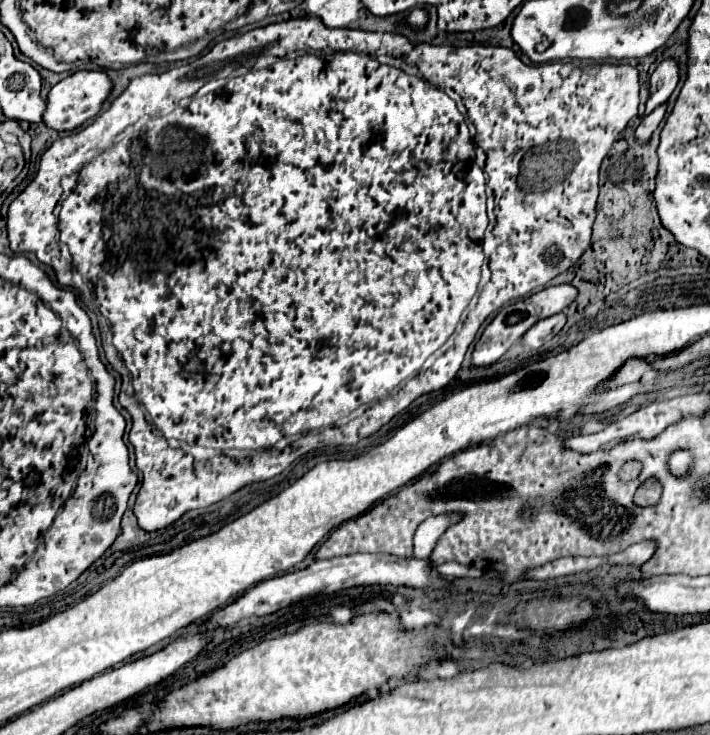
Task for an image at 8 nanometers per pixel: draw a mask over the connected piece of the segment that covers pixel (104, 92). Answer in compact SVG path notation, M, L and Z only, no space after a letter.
M81 70L71 74L69 78L61 80L57 86L51 88L47 96L47 108L43 112L43 122L57 130L57 132L69 132L79 128L85 120L93 118L99 114L101 104L111 92L111 80L107 78L105 72L95 72L95 70Z

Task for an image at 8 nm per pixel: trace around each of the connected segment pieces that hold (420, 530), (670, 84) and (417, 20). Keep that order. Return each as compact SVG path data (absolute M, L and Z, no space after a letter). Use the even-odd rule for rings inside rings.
M447 512L447 514L437 514L429 516L417 528L413 539L413 556L418 559L428 559L441 534L457 524L463 518L459 512Z
M673 58L663 60L651 76L651 96L647 100L645 114L649 114L659 104L667 102L671 92L677 86L677 82L679 82L679 64L677 64L677 60L673 60Z
M415 8L409 16L407 16L407 24L411 28L423 28L427 24L427 12L421 8Z

